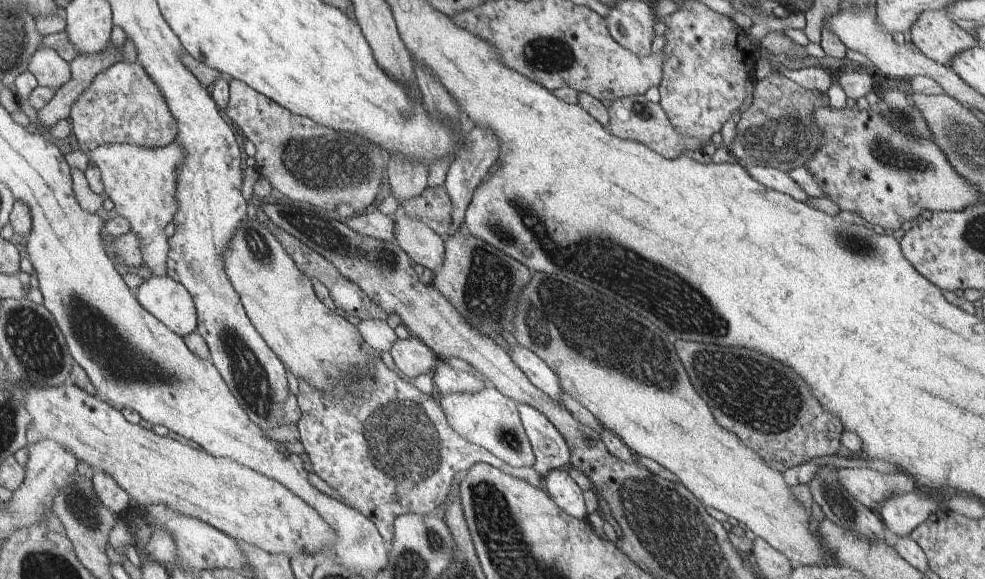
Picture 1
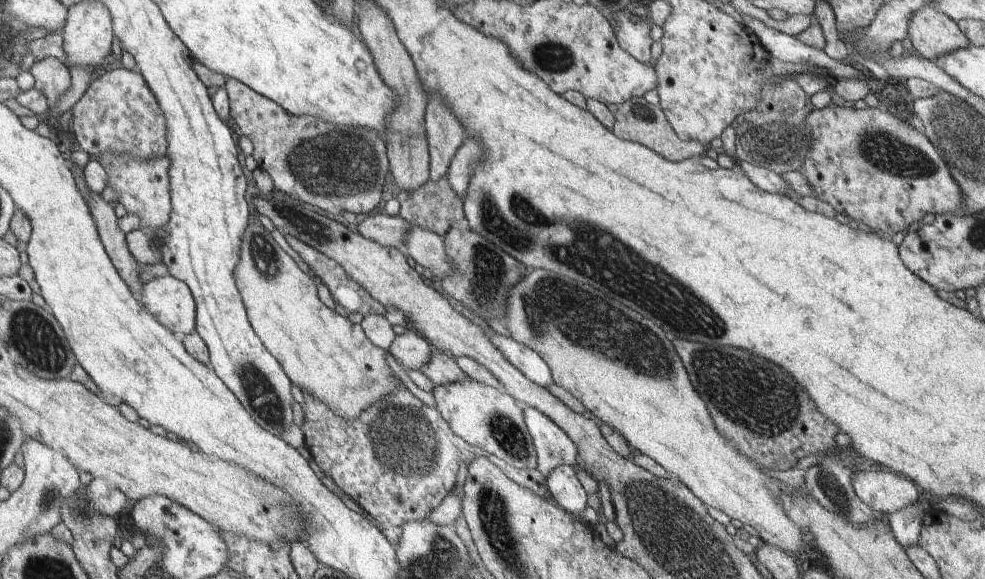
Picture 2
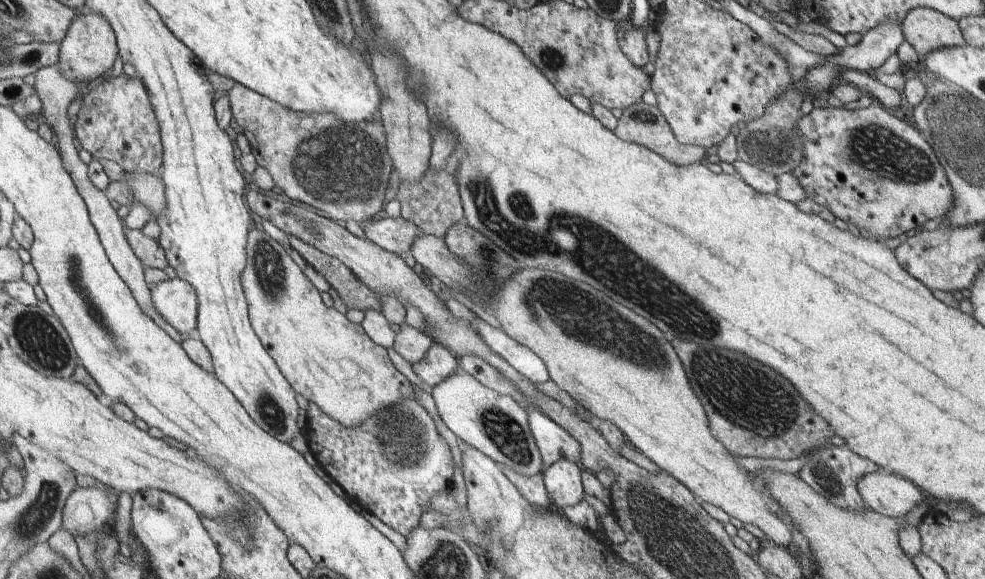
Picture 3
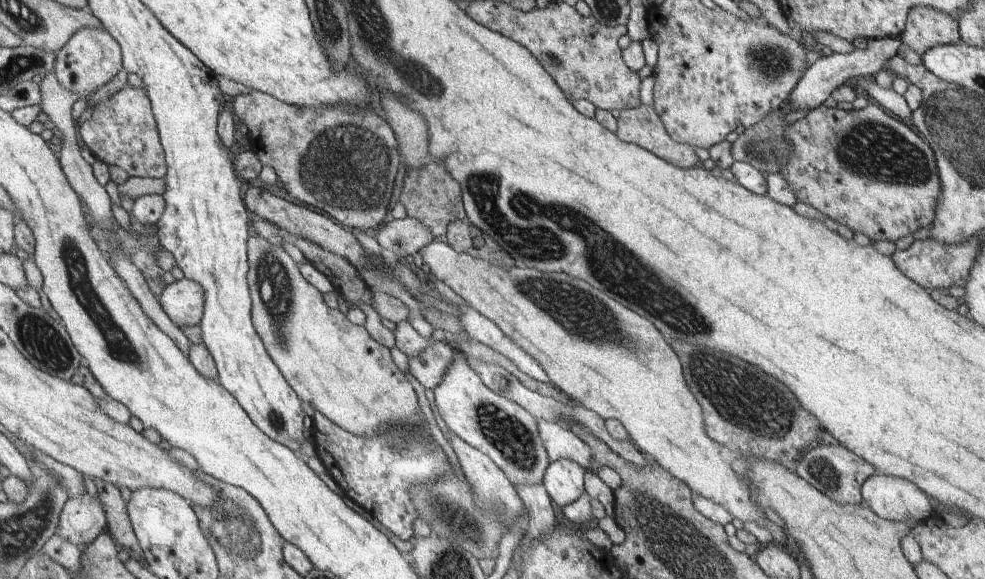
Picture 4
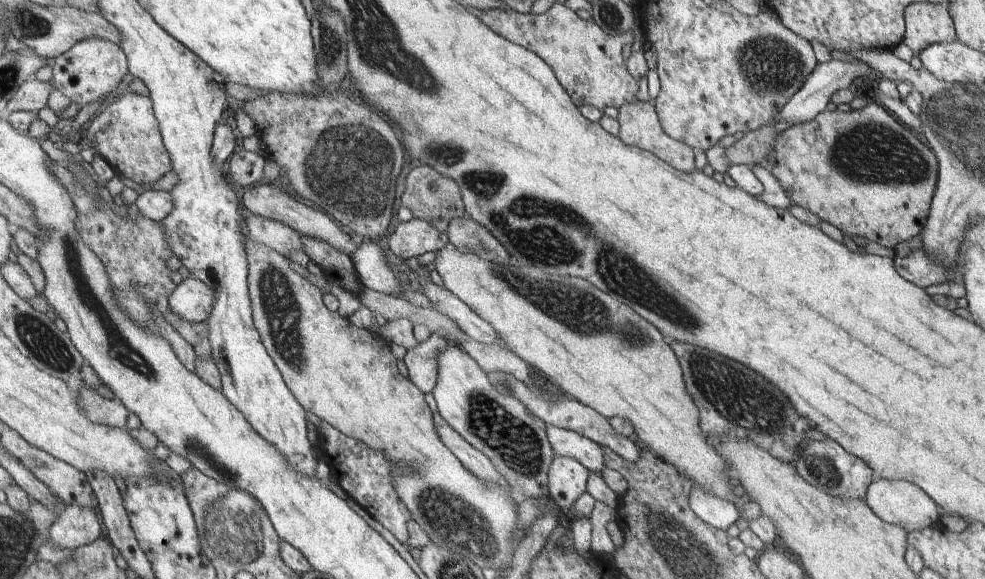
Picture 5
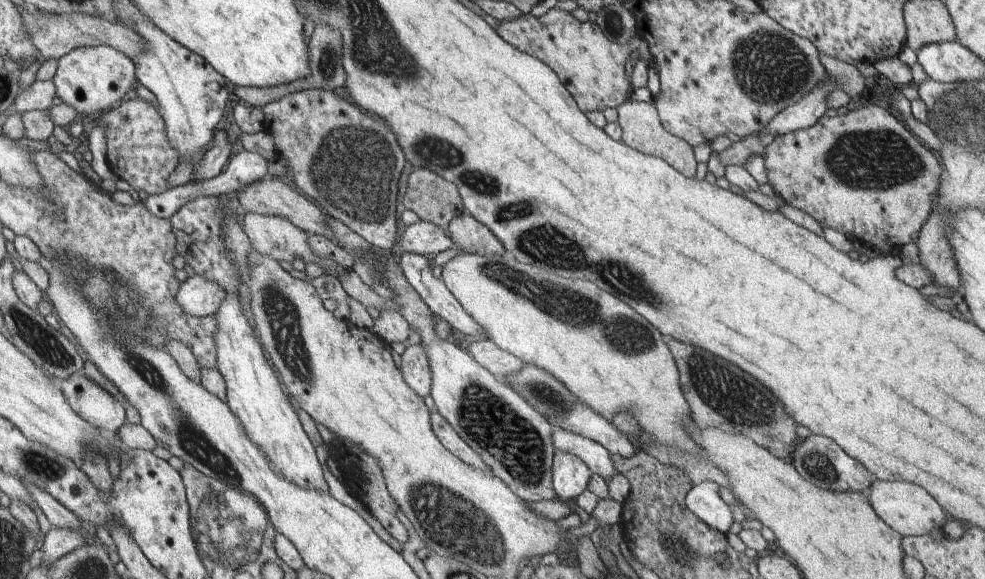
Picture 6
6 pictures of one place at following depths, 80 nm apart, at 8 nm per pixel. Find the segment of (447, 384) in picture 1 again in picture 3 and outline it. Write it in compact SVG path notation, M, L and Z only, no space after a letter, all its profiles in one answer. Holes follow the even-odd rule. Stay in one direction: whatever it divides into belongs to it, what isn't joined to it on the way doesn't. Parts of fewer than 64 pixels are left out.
M433 342L420 362L411 366L416 376L424 384L435 387L446 377L449 377L459 365L459 358L452 354L448 347L438 342Z

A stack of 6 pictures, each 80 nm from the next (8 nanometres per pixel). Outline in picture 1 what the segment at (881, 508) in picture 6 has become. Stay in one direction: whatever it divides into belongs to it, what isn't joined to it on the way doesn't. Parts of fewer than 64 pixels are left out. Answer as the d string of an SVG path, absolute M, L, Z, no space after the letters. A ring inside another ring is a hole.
M864 467L838 468L836 478L845 493L875 511L878 511L884 500L892 498L894 494L906 494L918 490L914 476L903 472L881 474Z

